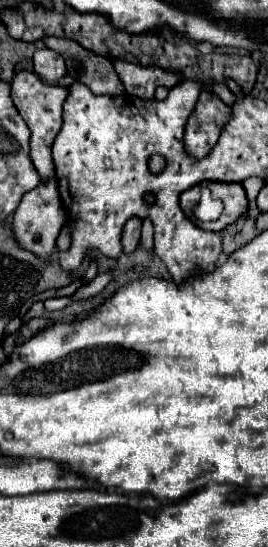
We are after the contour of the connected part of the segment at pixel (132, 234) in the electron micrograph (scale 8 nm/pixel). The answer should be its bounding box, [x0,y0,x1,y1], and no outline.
[123,218,141,252]

